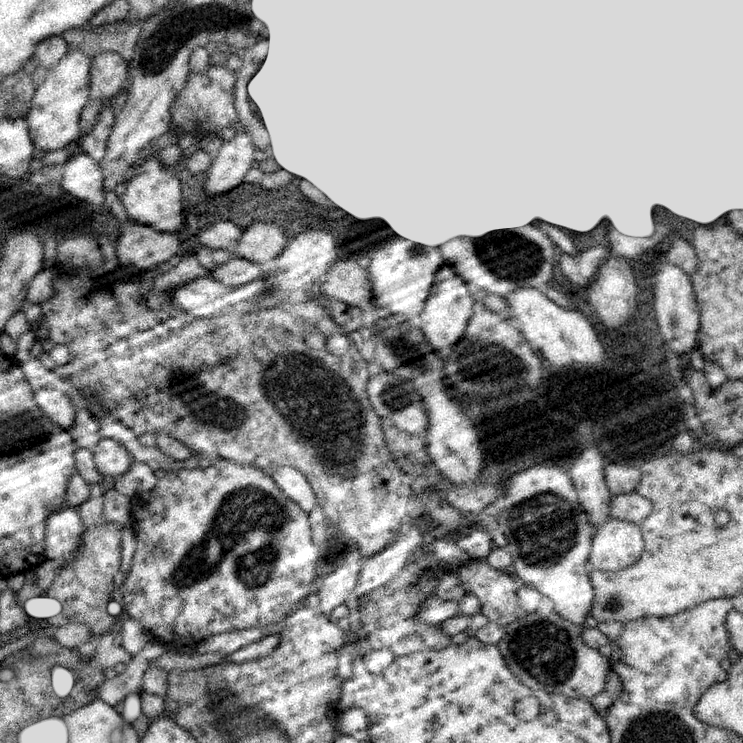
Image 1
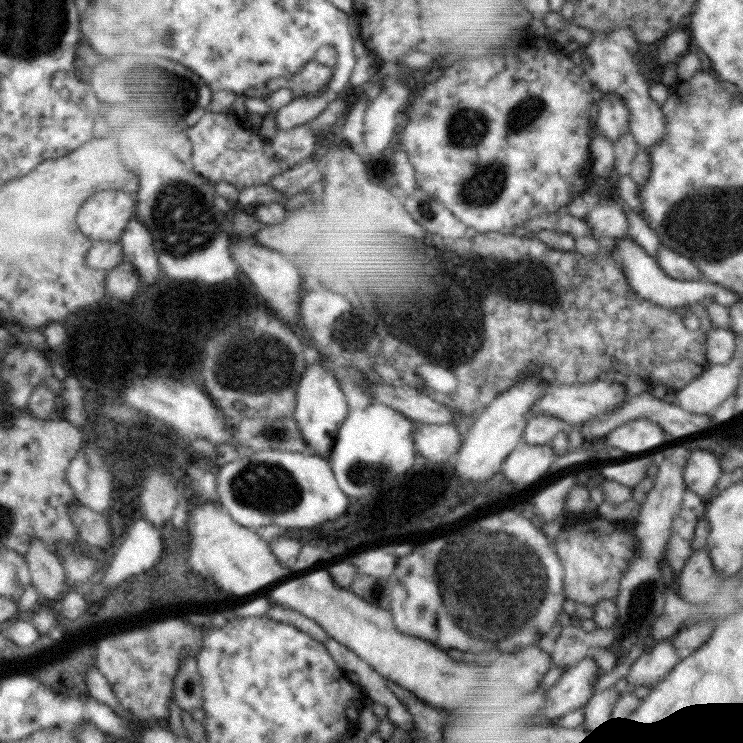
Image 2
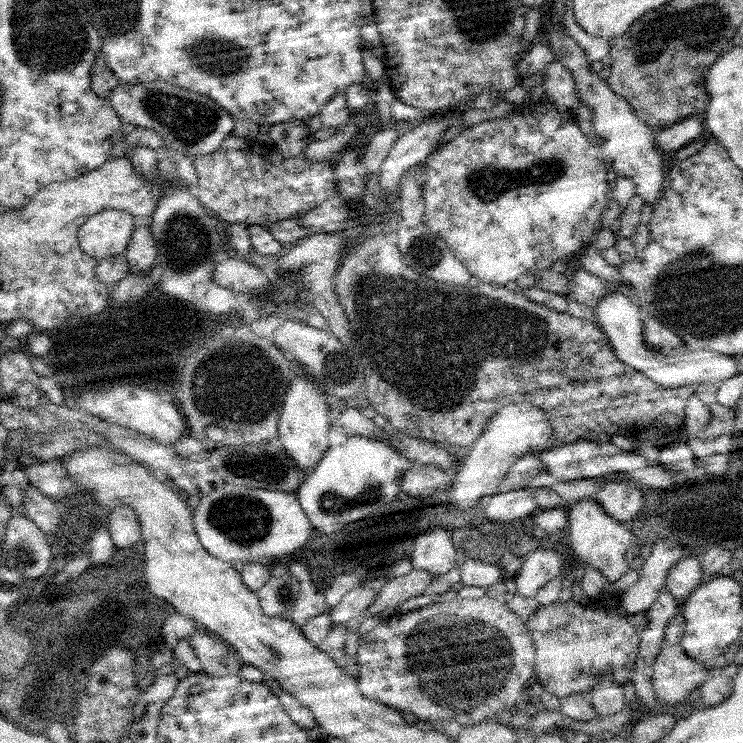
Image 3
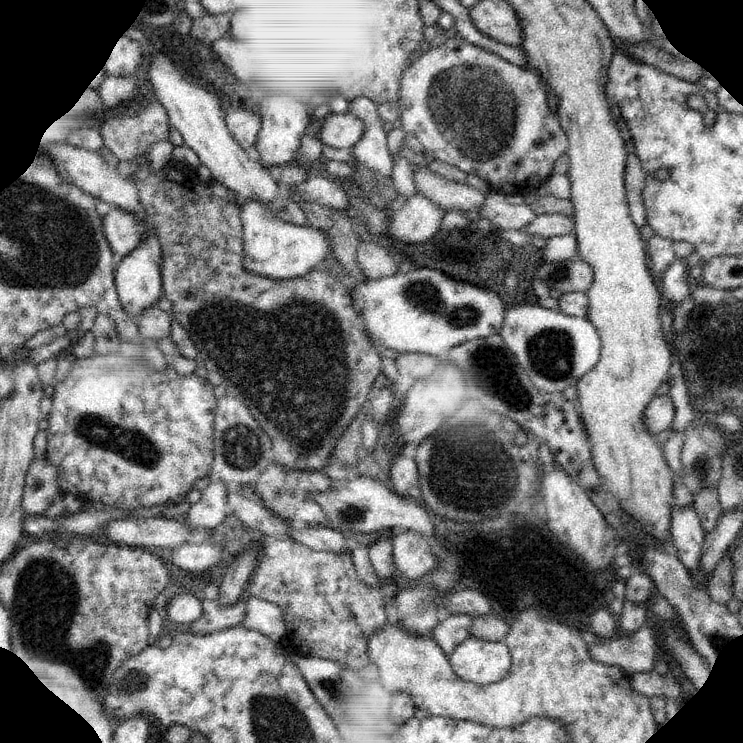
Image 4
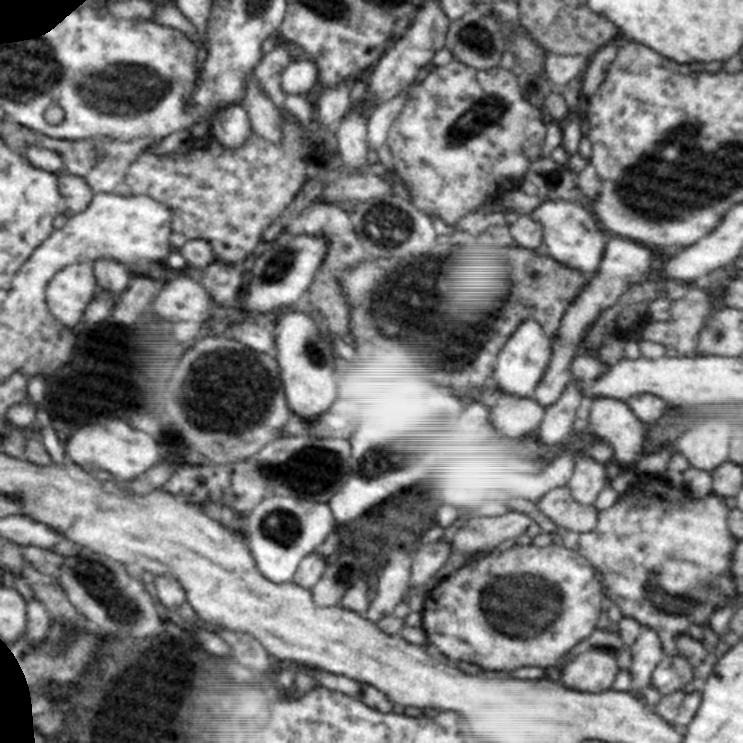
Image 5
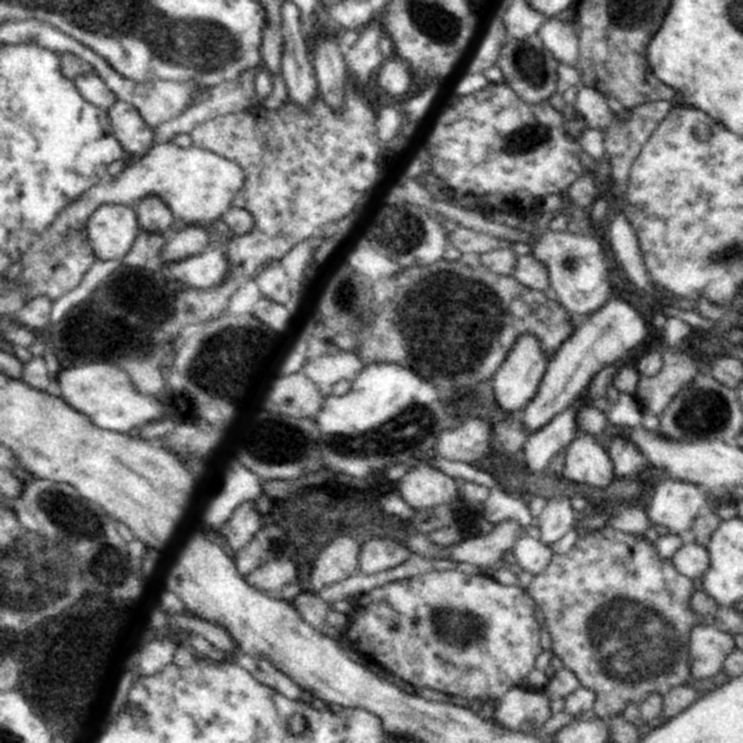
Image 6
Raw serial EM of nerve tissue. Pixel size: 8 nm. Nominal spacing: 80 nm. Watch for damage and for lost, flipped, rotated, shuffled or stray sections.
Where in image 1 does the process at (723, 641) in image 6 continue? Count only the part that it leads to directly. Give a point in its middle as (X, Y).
(108, 72)

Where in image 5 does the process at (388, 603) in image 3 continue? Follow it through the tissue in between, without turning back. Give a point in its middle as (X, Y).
(479, 533)

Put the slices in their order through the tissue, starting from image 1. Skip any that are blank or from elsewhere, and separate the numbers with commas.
1, 2, 3, 4, 5, 6

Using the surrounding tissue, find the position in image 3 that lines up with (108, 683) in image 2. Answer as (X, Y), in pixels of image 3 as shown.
(70, 730)

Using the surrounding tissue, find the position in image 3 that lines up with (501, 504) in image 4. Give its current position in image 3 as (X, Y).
(186, 369)

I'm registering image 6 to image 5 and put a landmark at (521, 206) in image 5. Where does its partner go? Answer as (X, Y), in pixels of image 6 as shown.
(543, 238)

